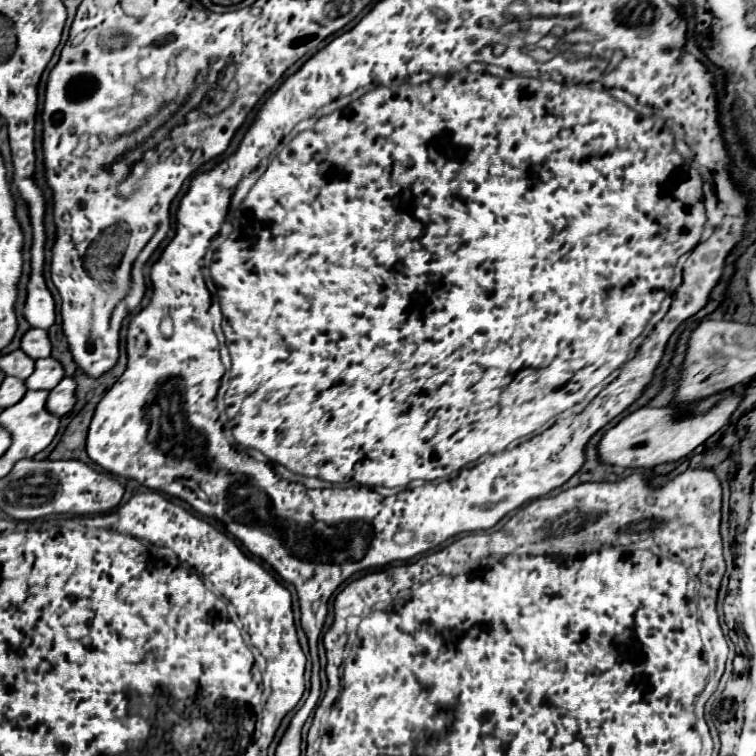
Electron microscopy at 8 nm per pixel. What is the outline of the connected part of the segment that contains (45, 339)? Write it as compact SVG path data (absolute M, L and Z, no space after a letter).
M29 329L23 339L21 339L21 349L31 357L31 359L41 359L49 357L51 353L51 343L49 335L43 329Z

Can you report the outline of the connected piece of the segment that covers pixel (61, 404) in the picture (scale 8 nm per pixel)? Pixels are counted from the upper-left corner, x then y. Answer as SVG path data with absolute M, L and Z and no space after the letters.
M63 377L55 389L49 391L47 397L47 411L55 413L57 417L69 413L75 405L75 381L71 377Z

